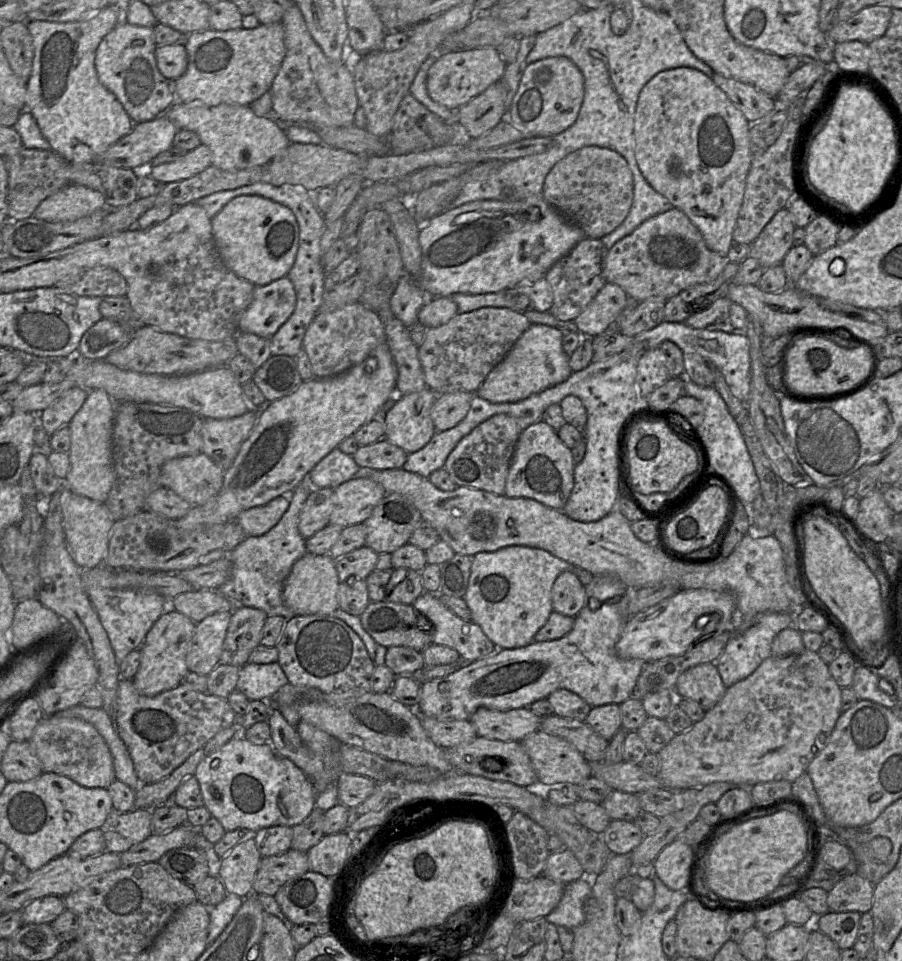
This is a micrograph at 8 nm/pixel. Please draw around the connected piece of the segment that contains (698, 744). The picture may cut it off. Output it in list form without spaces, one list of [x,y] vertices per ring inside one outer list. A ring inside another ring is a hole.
[[[806,649],[801,654],[788,656],[772,655],[765,659],[750,676],[727,688],[721,701],[706,711],[701,721],[694,723],[684,733],[675,735],[658,753],[660,763],[658,778],[663,787],[673,791],[682,791],[715,782],[728,782],[737,785],[737,787],[753,787],[759,783],[780,780],[793,783],[803,773],[807,773],[810,762],[824,749],[841,714],[841,688],[831,676],[828,664],[821,659],[818,652]]]

